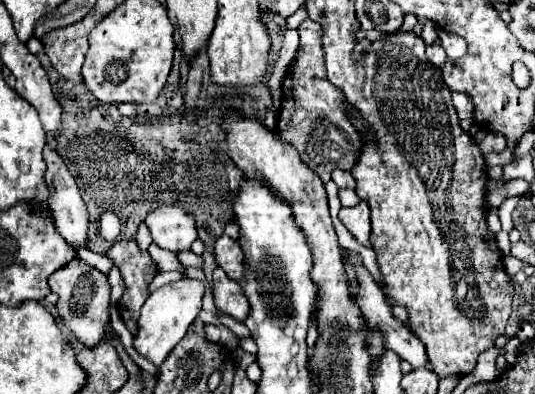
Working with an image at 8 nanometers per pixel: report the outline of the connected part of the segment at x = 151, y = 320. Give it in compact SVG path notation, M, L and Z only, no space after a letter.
M180 279L176 283L156 289L142 305L138 331L134 335L134 349L150 363L160 367L162 361L168 357L168 353L174 349L174 345L186 335L190 323L198 317L198 311L202 307L202 295L204 285L196 279Z

